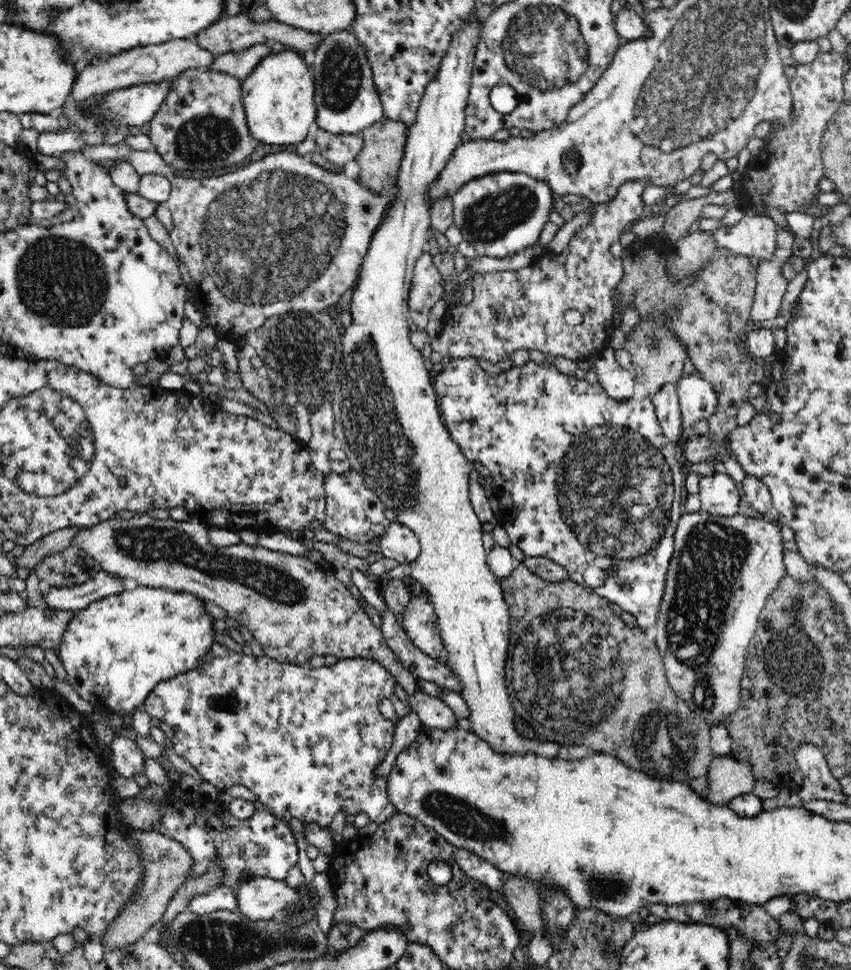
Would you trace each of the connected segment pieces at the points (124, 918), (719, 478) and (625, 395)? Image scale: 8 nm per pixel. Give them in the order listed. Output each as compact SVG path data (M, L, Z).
M134 830L130 838L136 840L140 848L140 858L143 866L142 884L138 884L136 894L125 902L112 924L108 925L102 935L101 944L106 949L116 949L122 945L132 944L146 934L146 931L156 925L162 918L167 904L187 882L193 860L184 845L166 838L155 830Z
M717 471L713 475L699 477L699 497L702 510L728 517L737 513L740 502L732 477Z
M606 347L593 358L598 383L614 400L628 400L634 396L636 379L631 370L624 369L614 359L614 349Z

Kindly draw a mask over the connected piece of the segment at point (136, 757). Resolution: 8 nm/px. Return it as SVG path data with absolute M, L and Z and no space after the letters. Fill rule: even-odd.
M116 734L111 742L110 761L116 771L126 778L144 774L145 754L135 741L126 736Z

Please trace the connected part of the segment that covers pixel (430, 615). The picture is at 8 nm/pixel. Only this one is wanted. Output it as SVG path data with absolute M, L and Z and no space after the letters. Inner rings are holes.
M423 591L411 592L401 613L401 625L416 648L430 658L440 658L443 644L439 638L437 615Z

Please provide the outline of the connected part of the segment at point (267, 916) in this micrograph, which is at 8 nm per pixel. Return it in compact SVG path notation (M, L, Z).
M250 874L236 889L237 912L250 920L271 920L274 915L282 913L282 910L299 901L299 890L290 888L285 881L273 880Z

